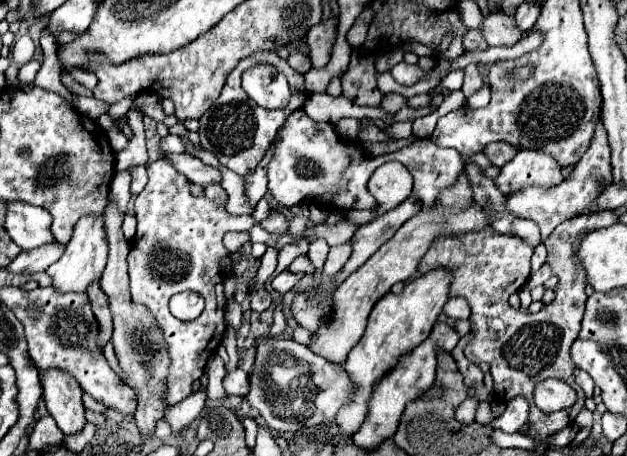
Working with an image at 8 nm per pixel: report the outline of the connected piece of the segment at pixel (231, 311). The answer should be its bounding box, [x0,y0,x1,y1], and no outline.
[225,300,243,329]

